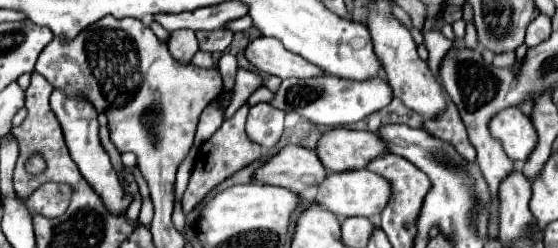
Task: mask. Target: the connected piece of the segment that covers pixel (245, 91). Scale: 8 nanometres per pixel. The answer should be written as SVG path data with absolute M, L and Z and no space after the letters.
M239 69L239 71L237 71L237 83L235 83L235 89L233 89L233 101L231 101L231 105L225 109L225 119L233 117L233 113L235 113L241 105L245 105L247 97L249 97L257 87L261 87L261 85L263 85L261 75L251 73L251 71L245 71L245 69Z

